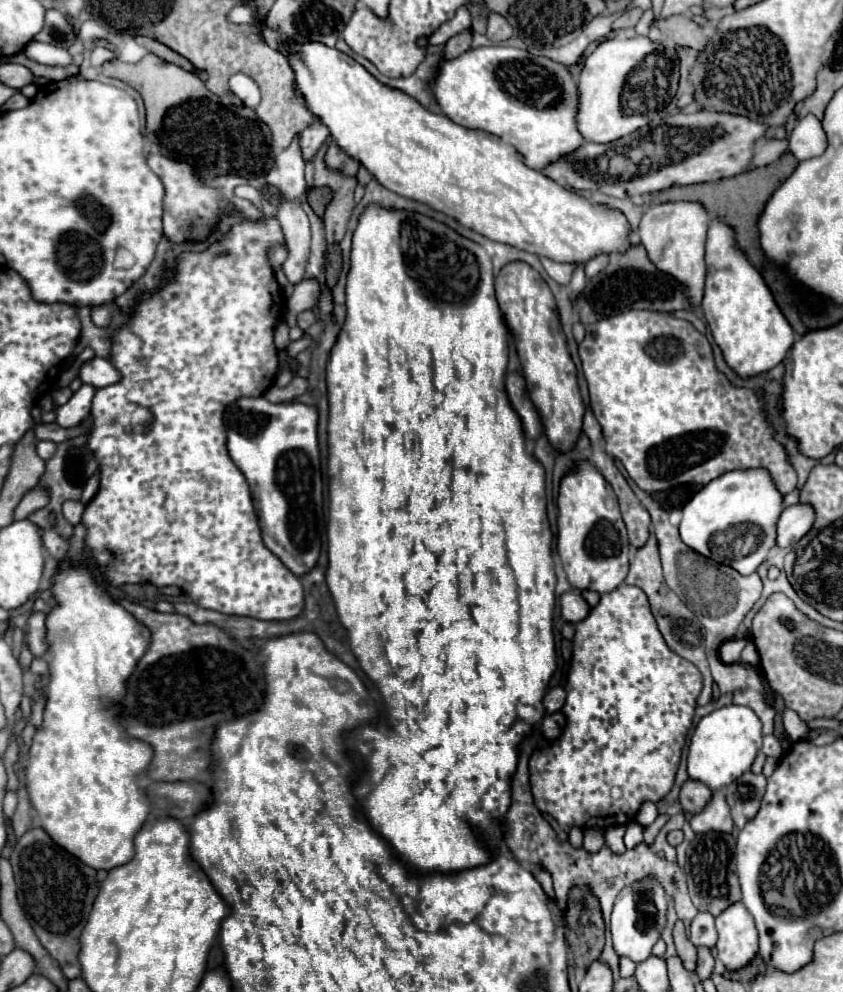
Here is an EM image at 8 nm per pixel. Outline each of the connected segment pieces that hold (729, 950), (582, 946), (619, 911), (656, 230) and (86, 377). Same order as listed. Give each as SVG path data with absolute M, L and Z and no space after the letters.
M741 900L733 902L717 916L717 932L717 952L727 970L743 968L759 950L753 916Z
M573 886L567 896L567 942L575 962L587 968L599 958L605 940L605 924L597 896L589 886Z
M645 878L633 882L625 888L615 904L611 914L611 934L613 946L619 956L629 956L633 962L643 962L651 956L651 948L661 938L661 932L667 924L667 892L655 878Z
M663 202L645 208L639 222L641 244L647 248L649 258L661 272L675 276L685 288L693 306L699 306L703 298L705 282L705 243L709 226L709 214L699 202Z
M93 358L91 362L87 362L87 364L81 366L79 378L81 378L85 384L91 384L91 386L95 386L95 388L105 388L105 386L111 386L111 384L117 384L117 382L121 380L121 374L119 374L119 370L111 364L111 360Z

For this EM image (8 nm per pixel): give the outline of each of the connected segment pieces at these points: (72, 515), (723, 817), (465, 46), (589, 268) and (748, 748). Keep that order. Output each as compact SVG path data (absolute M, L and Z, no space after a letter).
M67 500L67 502L63 504L63 516L65 516L71 524L79 524L83 510L85 510L85 504L79 502L79 500Z
M713 792L711 800L707 802L707 806L695 814L691 818L691 830L693 832L731 832L733 828L733 820L731 820L731 812L729 812L729 806L725 802L725 796L723 792Z
M461 32L461 34L453 36L453 38L445 44L445 48L443 48L443 58L441 58L441 62L437 64L437 70L439 70L439 66L441 66L445 60L457 58L457 56L461 56L463 52L467 52L467 50L469 50L469 44L471 44L471 32Z
M601 254L592 258L585 265L585 273L589 279L596 276L599 272L601 272L609 261L609 256L606 254Z
M729 704L719 710L713 710L697 724L691 746L689 746L689 778L701 780L711 790L729 786L743 772L747 772L761 750L761 720L759 716L747 708Z

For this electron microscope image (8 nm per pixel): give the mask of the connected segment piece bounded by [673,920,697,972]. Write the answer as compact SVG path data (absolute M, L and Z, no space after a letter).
M677 920L675 926L673 926L673 938L675 938L675 946L677 946L677 956L683 960L685 968L693 972L697 968L697 948L687 938L685 926L683 926L681 920Z

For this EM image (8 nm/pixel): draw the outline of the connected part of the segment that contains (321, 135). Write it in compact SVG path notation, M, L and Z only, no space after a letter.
M315 118L315 122L301 132L301 148L303 148L305 160L315 156L315 152L327 140L327 136L329 136L329 130L323 122L319 122L319 118Z

